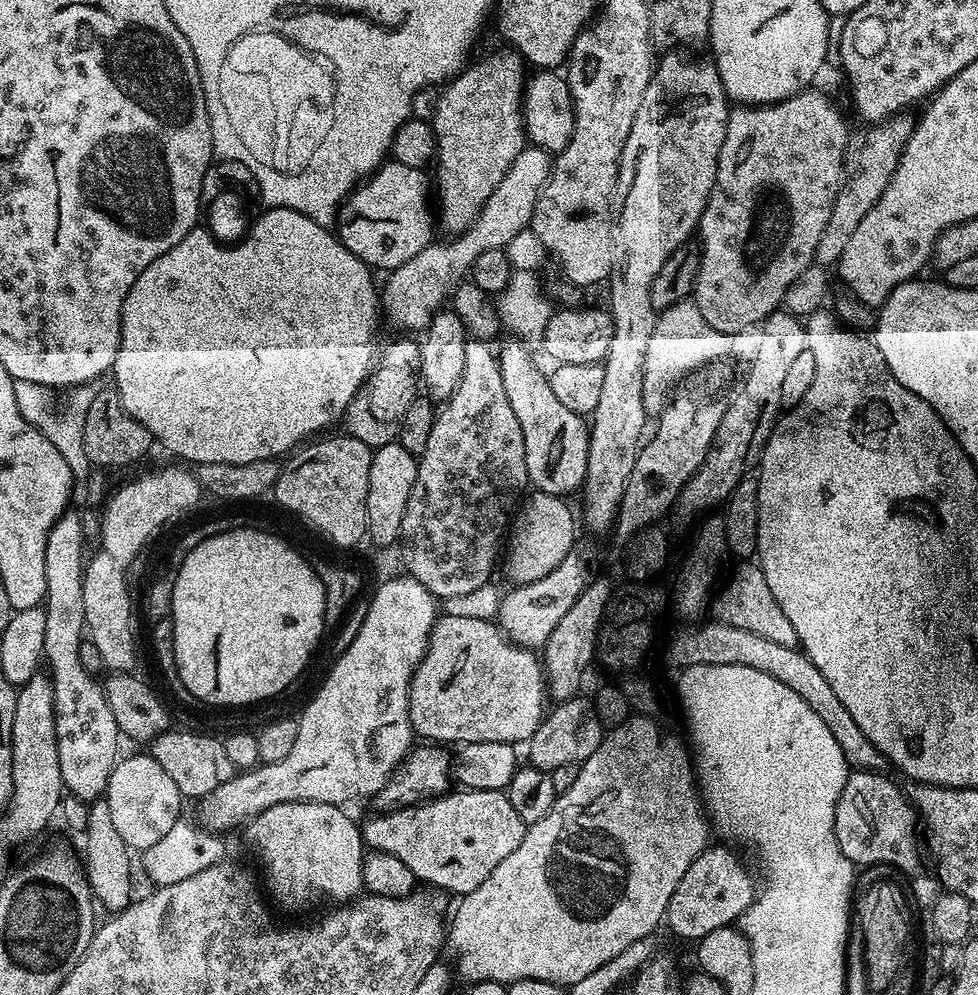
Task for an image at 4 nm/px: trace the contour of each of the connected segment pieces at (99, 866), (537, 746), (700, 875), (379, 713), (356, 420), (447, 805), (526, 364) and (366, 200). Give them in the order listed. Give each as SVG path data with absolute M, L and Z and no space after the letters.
M107 799L91 801L87 807L89 818L86 830L82 835L82 841L84 841L82 867L88 878L88 887L92 890L95 903L104 904L105 913L123 912L134 900L134 895L132 896L132 860L128 857L130 849L126 842L122 842L122 834L118 834L117 828L114 827Z
M584 694L571 696L569 700L559 701L556 708L545 715L543 722L534 730L534 734L526 742L528 748L527 763L533 768L542 772L552 773L558 770L558 766L567 764L584 763L594 750L604 741L606 735L606 725L600 721L600 716L596 712L596 705L591 699L588 700Z
M709 846L704 849L702 854L698 854L698 858L694 858L694 862L690 862L690 870L686 870L682 882L678 882L678 890L674 890L674 895L670 897L666 928L668 924L669 930L684 940L699 942L701 938L706 934L711 934L713 930L735 925L743 917L746 909L758 899L756 880L752 877L751 870L744 865L743 858L736 853L739 851L732 846L724 847L728 848Z
M399 574L383 581L384 585L369 599L369 610L354 642L335 657L328 677L312 696L312 701L298 716L298 738L290 754L282 762L261 763L232 776L230 782L222 782L218 790L203 797L200 804L199 827L213 833L225 834L231 828L247 825L253 816L286 802L322 802L347 805L347 800L359 796L375 797L383 790L392 773L396 771L414 744L414 733L408 713L408 691L412 675L420 665L432 628L438 619L438 604L433 594L412 576Z
M398 340L390 343L384 350L381 349L381 358L379 355L371 375L356 392L342 418L347 435L356 437L373 448L393 441L395 428L418 392L418 372L414 361L414 355L418 353L419 345L408 340Z
M477 788L456 791L460 792L452 790L445 795L423 801L419 804L409 804L403 808L393 808L385 811L383 814L376 814L380 816L370 817L368 821L362 824L363 843L367 845L369 849L392 854L394 858L398 858L399 861L403 862L403 864L416 875L416 879L421 885L431 886L433 889L443 890L445 893L456 892L455 894L463 894L478 890L478 886L482 886L482 882L486 882L486 878L490 878L490 873L492 873L494 869L496 869L496 867L518 847L518 842L522 842L526 825L522 822L522 818L518 818L518 814L514 811L514 806L510 806L510 798L508 797L507 791L478 790Z
M508 338L501 348L498 348L502 386L506 386L506 398L510 398L510 407L518 418L518 426L522 426L522 438L526 450L526 470L528 479L533 489L546 494L567 497L567 492L572 492L581 487L586 474L588 461L588 430L589 425L585 417L579 416L574 410L569 410L561 400L550 390L550 382L546 372L532 361L528 353L529 345L516 338Z
M385 162L353 188L338 213L338 235L350 254L373 270L391 270L433 243L434 208L428 205L430 180L424 174L424 168Z

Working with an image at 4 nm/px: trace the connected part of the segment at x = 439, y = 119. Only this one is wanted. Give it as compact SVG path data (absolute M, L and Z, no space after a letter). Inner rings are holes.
M507 51L496 52L453 75L439 93L437 108L430 119L432 133L436 135L434 192L440 195L438 224L448 234L467 229L482 206L486 206L486 198L494 194L494 186L502 182L502 174L510 170L510 162L526 147L521 108L526 64L515 51Z

